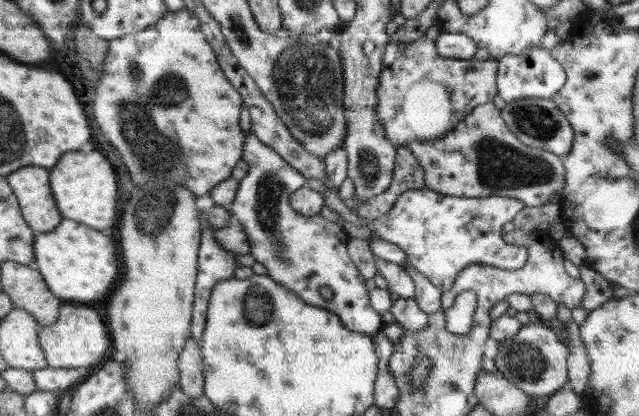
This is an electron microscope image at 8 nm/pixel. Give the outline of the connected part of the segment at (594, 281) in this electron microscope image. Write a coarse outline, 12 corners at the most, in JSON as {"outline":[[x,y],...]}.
{"outline":[[578,266],[586,286],[580,307],[594,310],[615,298],[617,286],[596,270]]}

